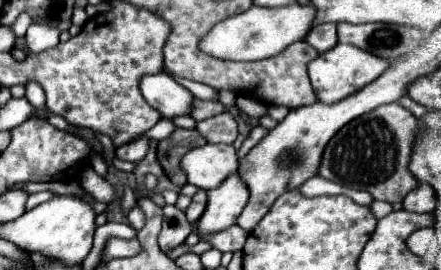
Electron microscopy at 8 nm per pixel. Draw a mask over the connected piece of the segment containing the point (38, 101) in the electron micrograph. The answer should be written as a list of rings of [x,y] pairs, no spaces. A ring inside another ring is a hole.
[[[28,82],[26,86],[26,98],[34,104],[34,106],[40,106],[40,108],[46,108],[46,97],[42,86],[38,86],[38,82]]]

